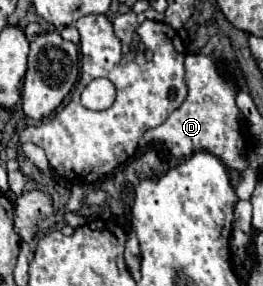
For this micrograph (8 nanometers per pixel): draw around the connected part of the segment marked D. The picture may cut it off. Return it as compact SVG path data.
M186 55L186 87L188 95L184 103L158 127L146 131L140 139L140 149L152 143L164 143L166 149L176 159L188 159L196 151L208 151L216 155L224 165L236 171L244 171L246 167L246 139L240 131L242 113L236 107L236 89L230 81L222 79L218 73L218 65L210 55Z

